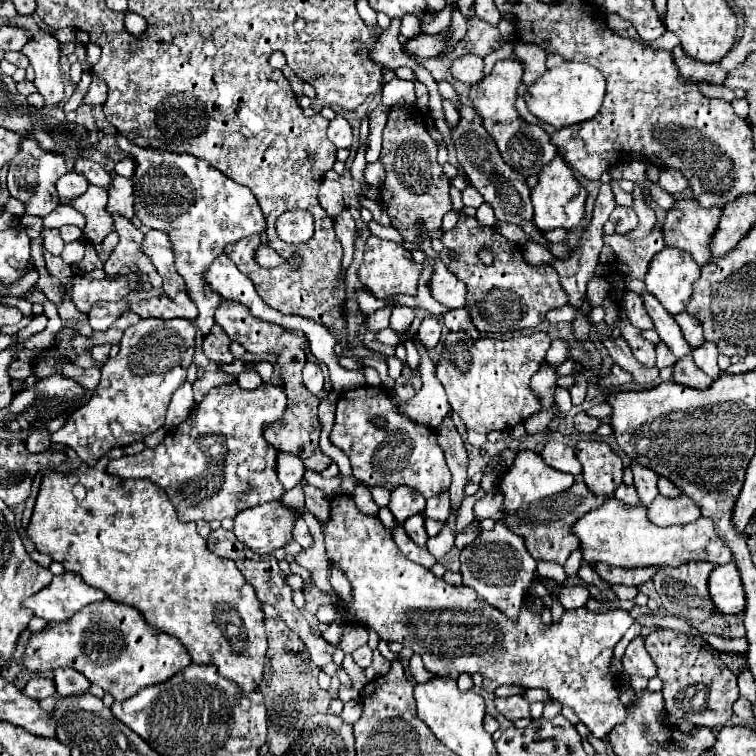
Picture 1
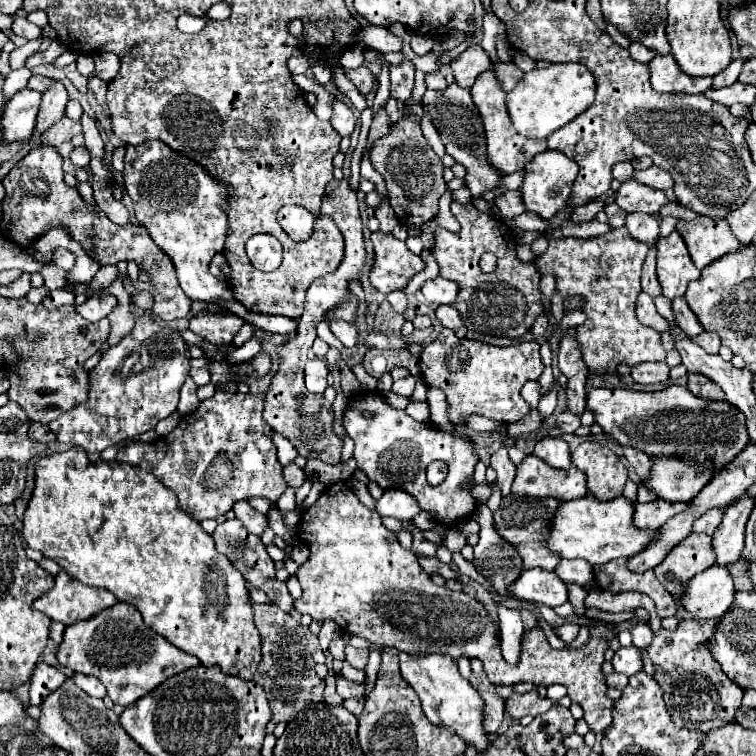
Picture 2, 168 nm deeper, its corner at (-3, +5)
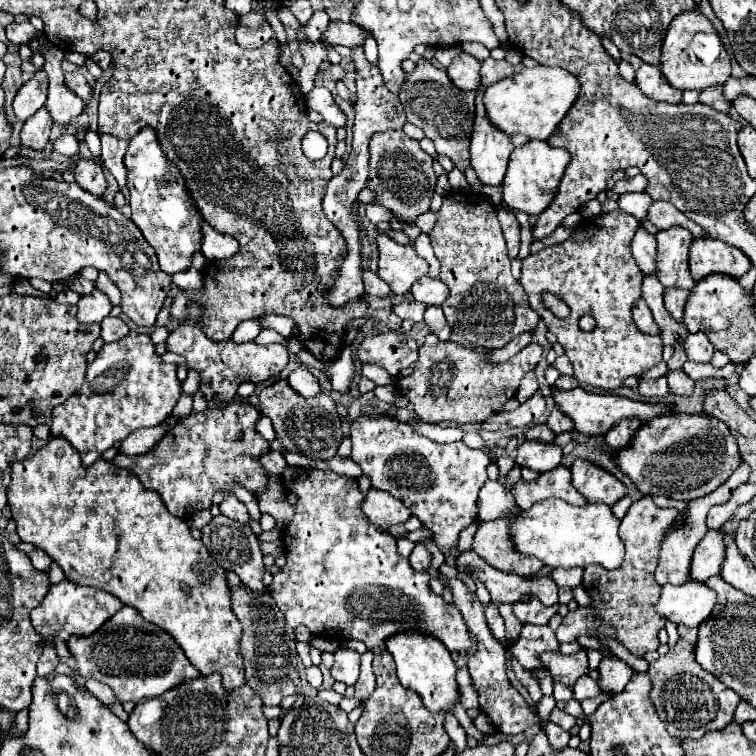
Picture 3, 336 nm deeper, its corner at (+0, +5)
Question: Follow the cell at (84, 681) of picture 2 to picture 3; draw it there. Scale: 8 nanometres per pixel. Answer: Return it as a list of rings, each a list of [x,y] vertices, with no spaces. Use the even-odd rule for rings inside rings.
[[[89,679],[89,681],[85,683],[85,689],[87,689],[91,695],[95,695],[99,701],[103,701],[103,705],[111,705],[111,703],[115,701],[113,691],[111,691],[107,685],[103,685],[103,683],[95,681],[95,679]]]

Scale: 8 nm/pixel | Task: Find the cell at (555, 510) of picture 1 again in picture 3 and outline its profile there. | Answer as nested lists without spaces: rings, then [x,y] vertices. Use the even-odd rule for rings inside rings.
[[[507,515],[479,523],[473,539],[473,551],[483,557],[491,567],[503,573],[525,577],[535,575],[543,567],[543,563],[533,557],[523,557],[523,553],[515,553],[515,545],[511,545],[511,535],[507,533],[513,519],[515,515]]]

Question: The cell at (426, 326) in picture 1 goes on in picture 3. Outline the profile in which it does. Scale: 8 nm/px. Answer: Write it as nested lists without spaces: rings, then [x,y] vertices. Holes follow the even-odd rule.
[[[411,301],[411,303],[397,303],[393,307],[393,313],[399,315],[401,319],[411,319],[411,321],[423,321],[423,313],[425,313],[425,305]]]

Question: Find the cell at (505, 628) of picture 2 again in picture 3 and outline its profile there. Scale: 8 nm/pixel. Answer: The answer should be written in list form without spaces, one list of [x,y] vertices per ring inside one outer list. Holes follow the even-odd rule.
[[[541,697],[541,701],[539,703],[535,703],[535,709],[537,709],[537,713],[539,713],[539,717],[543,717],[543,721],[547,721],[549,719],[549,713],[553,711],[553,707],[555,707],[555,699],[553,697]]]

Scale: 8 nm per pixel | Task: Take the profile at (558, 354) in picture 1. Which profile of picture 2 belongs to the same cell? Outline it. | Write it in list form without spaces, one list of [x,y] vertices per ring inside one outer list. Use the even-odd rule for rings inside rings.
[[[546,367],[546,369],[542,371],[542,375],[540,375],[538,383],[540,383],[540,397],[548,395],[548,393],[550,393],[550,389],[552,389],[552,383],[554,383],[554,375],[552,375],[552,367]]]

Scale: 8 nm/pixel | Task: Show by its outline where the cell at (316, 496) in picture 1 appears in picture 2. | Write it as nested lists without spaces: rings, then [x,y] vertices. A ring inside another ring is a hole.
[[[290,463],[290,465],[286,465],[284,469],[282,469],[282,475],[286,477],[286,483],[290,485],[290,487],[294,487],[294,489],[298,489],[304,481],[306,481],[306,475],[304,475],[304,471],[296,465],[296,463]]]

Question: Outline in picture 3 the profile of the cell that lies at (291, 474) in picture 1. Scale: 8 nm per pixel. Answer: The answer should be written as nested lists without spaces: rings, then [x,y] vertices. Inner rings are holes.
[[[261,417],[259,423],[257,423],[257,429],[259,429],[259,435],[265,439],[265,441],[275,441],[275,431],[273,431],[273,425],[267,417]]]

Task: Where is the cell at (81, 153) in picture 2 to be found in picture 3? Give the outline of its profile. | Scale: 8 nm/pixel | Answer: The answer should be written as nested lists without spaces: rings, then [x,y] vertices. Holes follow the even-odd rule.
[[[65,133],[65,135],[61,135],[61,137],[53,143],[53,149],[55,149],[57,153],[65,155],[65,157],[73,157],[73,155],[79,153],[79,141],[75,139],[75,135]]]

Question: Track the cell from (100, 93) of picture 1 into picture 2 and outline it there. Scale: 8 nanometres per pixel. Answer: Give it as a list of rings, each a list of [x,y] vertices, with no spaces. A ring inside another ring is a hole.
[[[94,53],[92,57],[96,61],[94,75],[104,81],[112,81],[120,69],[120,57],[114,53]]]

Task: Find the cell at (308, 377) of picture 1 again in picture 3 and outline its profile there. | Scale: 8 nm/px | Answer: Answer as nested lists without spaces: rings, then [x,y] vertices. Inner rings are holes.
[[[297,367],[287,379],[289,379],[289,385],[303,397],[315,397],[317,393],[321,393],[319,379],[307,367]]]

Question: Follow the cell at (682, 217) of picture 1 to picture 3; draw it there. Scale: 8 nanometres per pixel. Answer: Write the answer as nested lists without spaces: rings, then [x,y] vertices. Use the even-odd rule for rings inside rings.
[[[709,237],[693,239],[691,253],[689,253],[689,269],[695,281],[711,275],[711,273],[725,273],[731,277],[741,277],[751,267],[751,261],[739,253],[733,245],[723,241],[715,241]]]

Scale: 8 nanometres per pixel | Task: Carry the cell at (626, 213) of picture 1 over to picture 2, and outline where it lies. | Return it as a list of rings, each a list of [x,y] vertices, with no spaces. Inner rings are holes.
[[[630,213],[626,217],[626,229],[628,233],[640,241],[640,243],[646,243],[648,249],[654,247],[658,243],[658,221],[652,217],[652,215],[646,215],[646,213]]]

